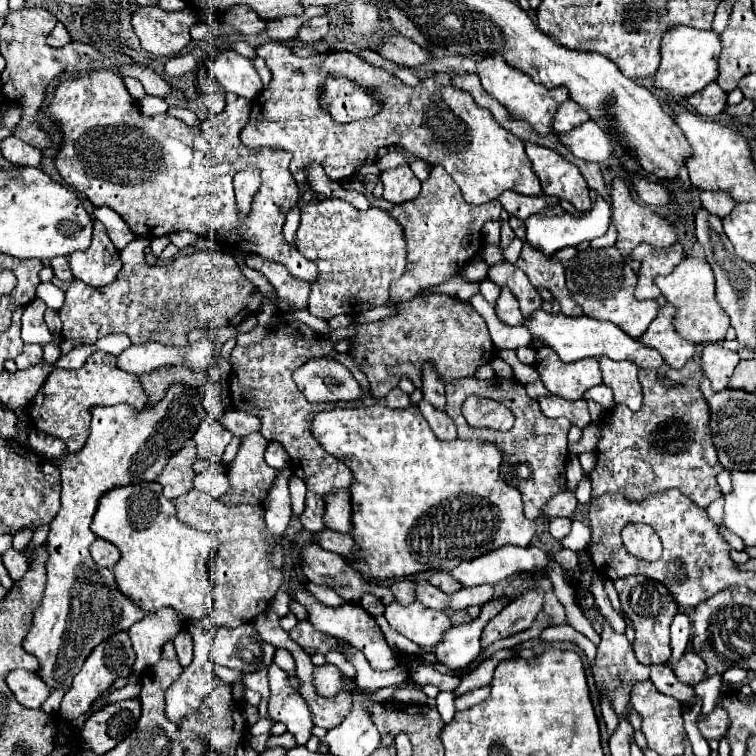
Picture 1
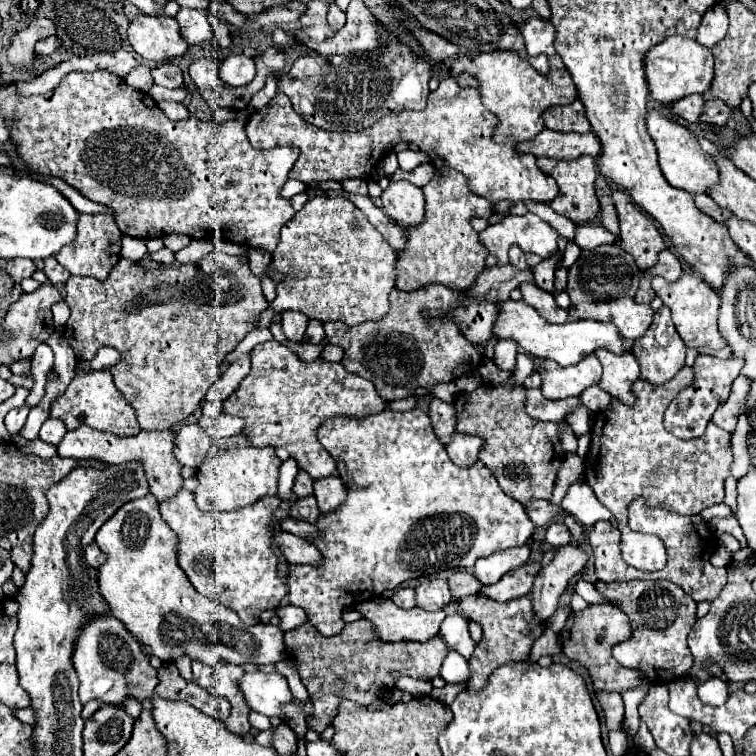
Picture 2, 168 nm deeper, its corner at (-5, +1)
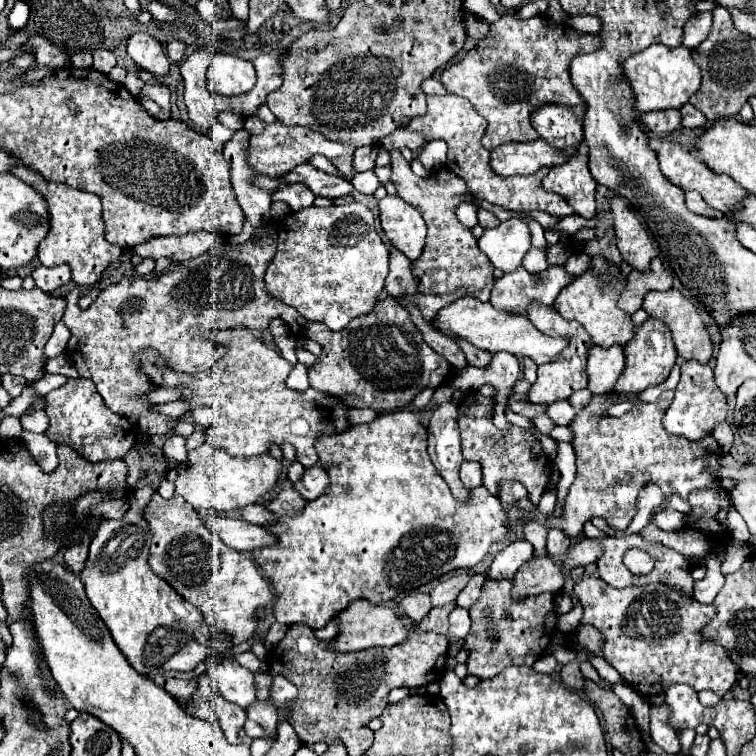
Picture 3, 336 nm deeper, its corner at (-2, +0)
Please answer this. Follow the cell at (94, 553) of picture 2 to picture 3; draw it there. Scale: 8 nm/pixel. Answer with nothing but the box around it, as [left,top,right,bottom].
[63,543,89,573]

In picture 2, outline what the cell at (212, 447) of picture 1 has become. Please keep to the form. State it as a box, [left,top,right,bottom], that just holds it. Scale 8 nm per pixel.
[176,424,214,468]

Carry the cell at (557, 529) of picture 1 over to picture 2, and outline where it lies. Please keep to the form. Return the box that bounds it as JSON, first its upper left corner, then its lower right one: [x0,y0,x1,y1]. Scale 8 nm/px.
[546,522,572,546]

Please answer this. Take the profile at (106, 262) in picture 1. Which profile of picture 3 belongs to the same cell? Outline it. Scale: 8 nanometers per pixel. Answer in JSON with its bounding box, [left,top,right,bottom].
[11,159,123,285]

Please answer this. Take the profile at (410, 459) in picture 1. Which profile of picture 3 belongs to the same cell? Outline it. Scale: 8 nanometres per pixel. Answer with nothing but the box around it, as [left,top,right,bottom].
[253,409,509,629]

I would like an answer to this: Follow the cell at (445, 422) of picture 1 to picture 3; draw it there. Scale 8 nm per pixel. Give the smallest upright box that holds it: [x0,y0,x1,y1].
[461,461,481,489]

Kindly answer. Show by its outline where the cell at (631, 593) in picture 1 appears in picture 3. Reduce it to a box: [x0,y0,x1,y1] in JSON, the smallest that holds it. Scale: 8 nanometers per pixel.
[573,575,733,697]

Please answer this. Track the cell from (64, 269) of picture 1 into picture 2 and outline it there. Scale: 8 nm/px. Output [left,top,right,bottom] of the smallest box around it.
[44,256,70,284]

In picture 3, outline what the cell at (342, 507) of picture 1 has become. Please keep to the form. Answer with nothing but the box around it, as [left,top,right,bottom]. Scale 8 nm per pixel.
[293,465,329,501]

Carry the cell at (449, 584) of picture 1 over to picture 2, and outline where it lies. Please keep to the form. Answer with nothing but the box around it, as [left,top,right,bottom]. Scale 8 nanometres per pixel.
[448,570,482,600]

